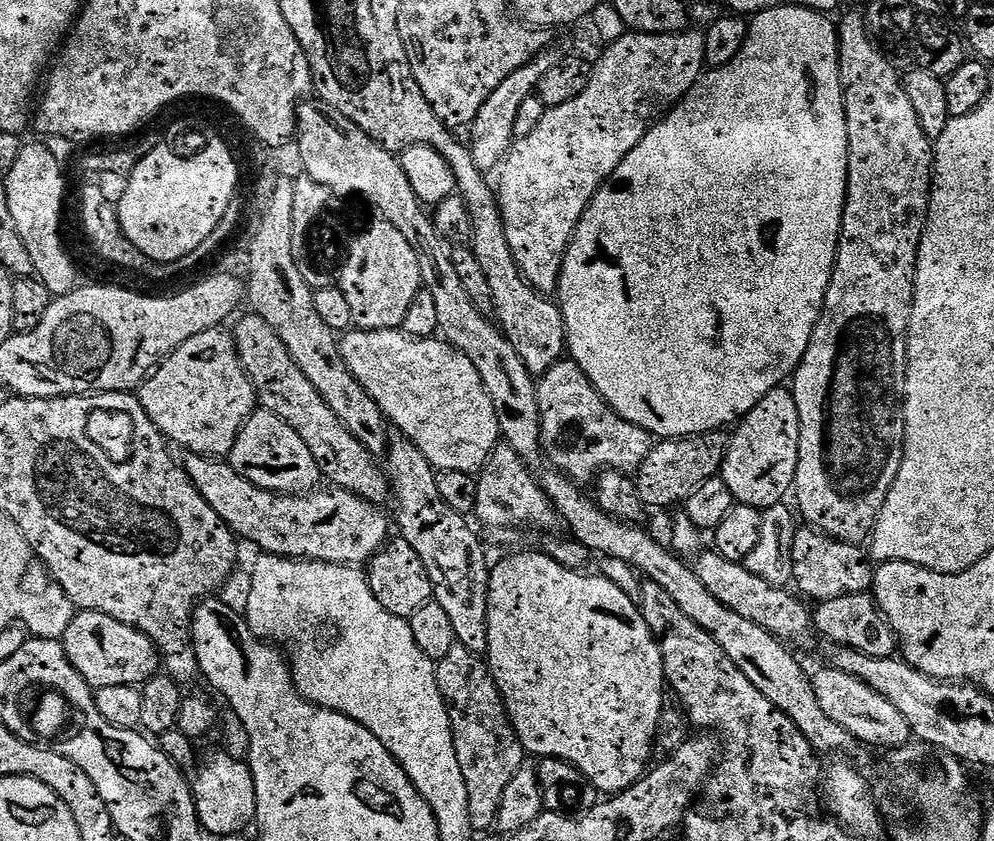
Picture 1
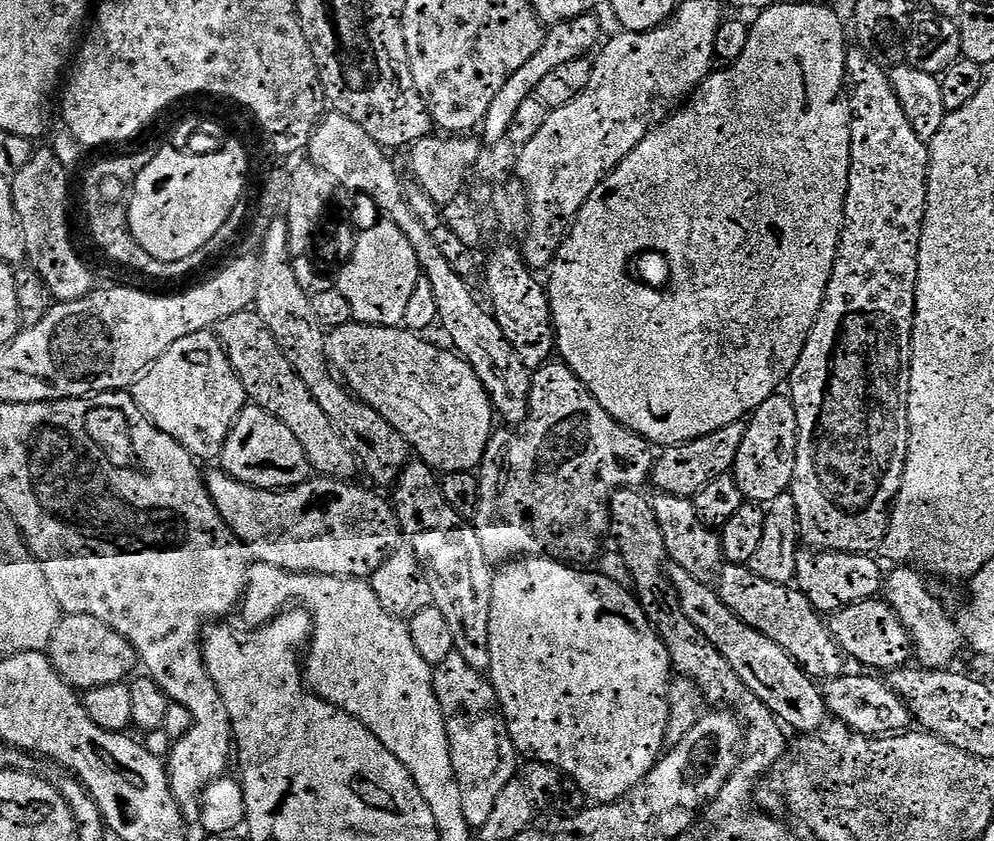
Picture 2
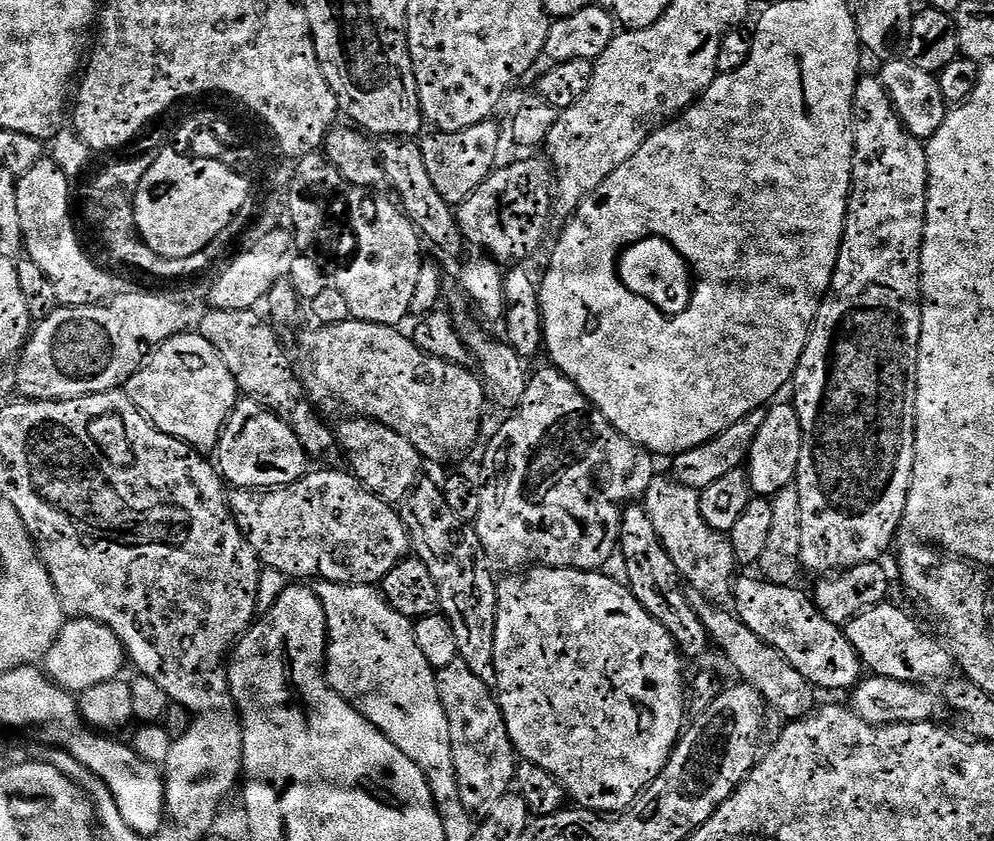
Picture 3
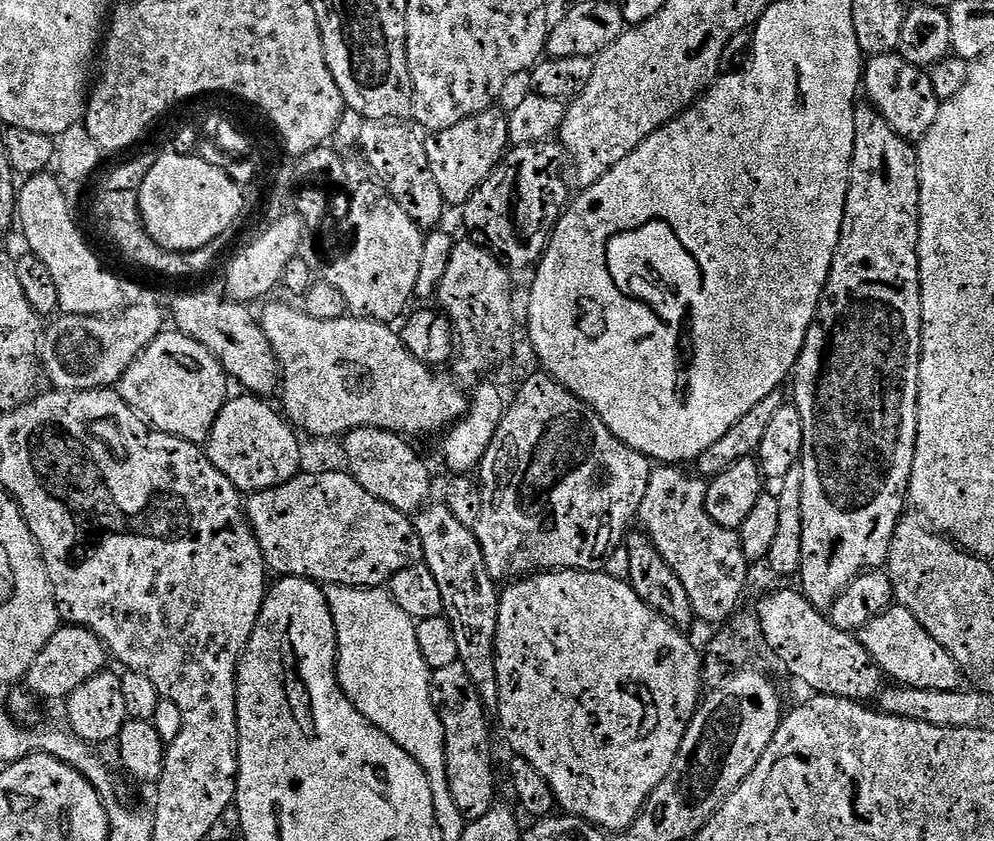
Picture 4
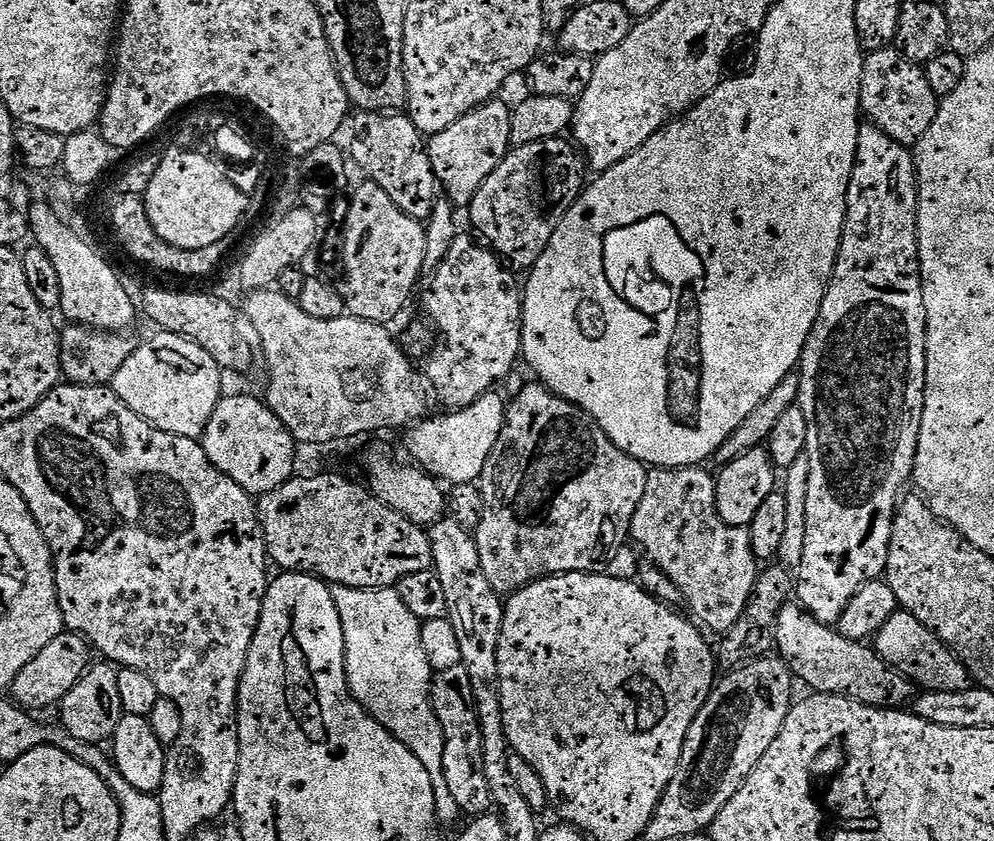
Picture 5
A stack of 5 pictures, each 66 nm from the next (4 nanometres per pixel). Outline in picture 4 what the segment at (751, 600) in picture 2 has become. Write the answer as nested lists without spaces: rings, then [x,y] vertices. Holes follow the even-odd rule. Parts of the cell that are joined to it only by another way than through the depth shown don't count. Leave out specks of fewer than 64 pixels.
[[[795,587],[772,592],[754,608],[762,622],[764,643],[776,651],[784,668],[821,696],[844,696],[857,702],[872,702],[886,684],[884,672],[870,658],[853,633],[838,630],[821,609],[815,608]]]

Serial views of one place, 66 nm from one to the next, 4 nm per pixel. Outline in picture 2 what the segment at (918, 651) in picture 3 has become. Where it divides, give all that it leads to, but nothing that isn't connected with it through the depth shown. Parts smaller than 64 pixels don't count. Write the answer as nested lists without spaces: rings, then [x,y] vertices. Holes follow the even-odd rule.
[[[887,599],[863,600],[831,613],[830,627],[841,652],[847,654],[851,659],[853,656],[858,663],[865,664],[868,667],[865,669],[879,670],[887,674],[893,668],[905,667],[913,659],[912,638],[906,626],[898,618],[898,614],[888,605]]]

